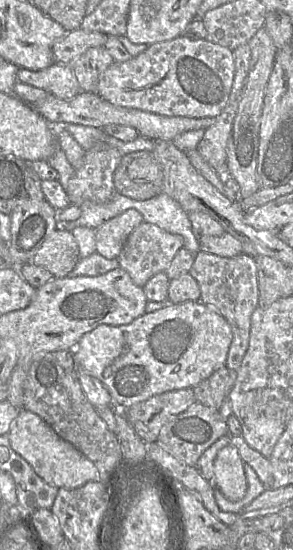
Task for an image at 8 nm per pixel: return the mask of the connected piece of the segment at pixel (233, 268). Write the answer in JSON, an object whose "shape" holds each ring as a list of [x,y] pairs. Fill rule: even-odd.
{"shape":[[[203,251],[195,254],[189,271],[200,288],[200,301],[216,309],[228,322],[232,330],[232,342],[227,355],[226,366],[229,376],[226,382],[226,396],[219,409],[226,421],[233,414],[229,392],[235,384],[237,371],[249,346],[251,316],[259,301],[259,287],[255,258],[241,253],[234,257],[220,257]]]}

